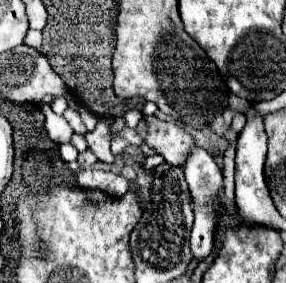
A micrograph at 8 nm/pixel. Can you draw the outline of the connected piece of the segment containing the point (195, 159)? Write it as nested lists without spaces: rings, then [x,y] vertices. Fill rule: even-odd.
[[[197,142],[191,146],[189,154],[187,154],[187,160],[183,164],[183,172],[185,172],[185,178],[187,178],[187,184],[189,184],[189,190],[193,194],[193,212],[195,212],[195,224],[193,224],[193,230],[191,230],[191,254],[193,254],[193,260],[205,260],[211,250],[213,250],[213,232],[215,232],[215,214],[217,214],[217,208],[219,208],[219,192],[223,188],[223,176],[221,176],[221,170],[219,166],[215,164],[213,156],[203,148],[199,146]]]

